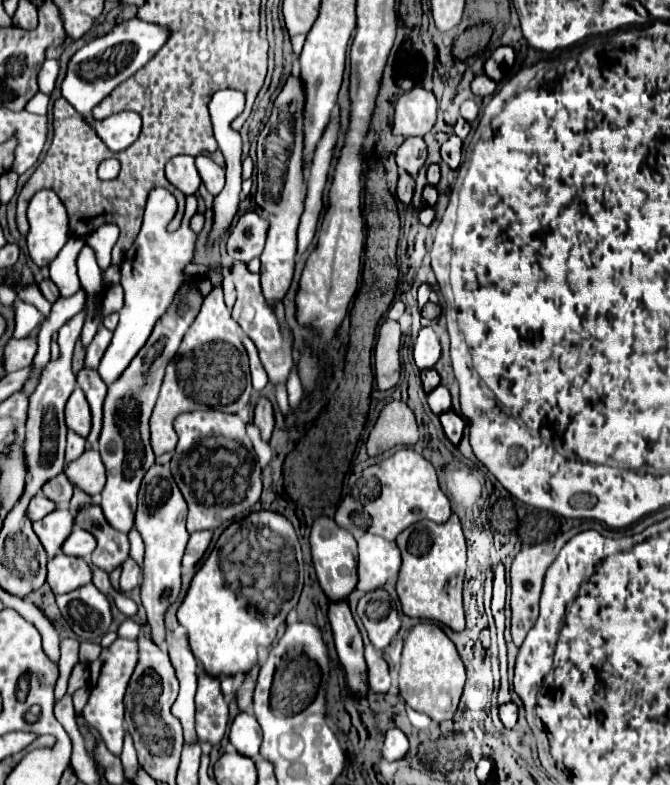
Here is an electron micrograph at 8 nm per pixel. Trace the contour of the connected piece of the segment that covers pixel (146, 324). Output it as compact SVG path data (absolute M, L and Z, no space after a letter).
M186 196L186 214L184 214L182 226L176 232L166 232L166 228L158 226L158 220L154 220L154 218L150 220L148 214L144 216L142 230L136 238L136 256L132 262L130 282L122 284L124 306L120 310L120 322L118 322L118 326L114 330L114 338L98 366L98 372L106 384L114 382L126 370L126 366L132 362L132 358L138 354L138 350L148 340L148 334L152 334L152 326L156 326L156 322L164 316L164 310L168 310L168 306L172 306L180 286L194 284L196 290L200 290L202 298L206 298L206 294L212 290L212 282L208 280L208 276L184 272L184 268L188 264L192 264L192 260L194 260L194 248L196 248L196 240L198 240L198 234L190 228L190 218L196 212L196 204L198 204L196 196Z

